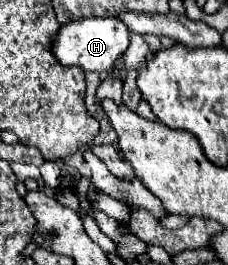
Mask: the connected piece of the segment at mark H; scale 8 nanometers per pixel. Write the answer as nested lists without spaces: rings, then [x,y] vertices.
[[[85,17],[81,21],[61,25],[57,39],[53,39],[53,55],[59,59],[61,65],[81,67],[83,71],[95,71],[95,73],[109,73],[127,47],[129,47],[129,31],[115,17]]]

